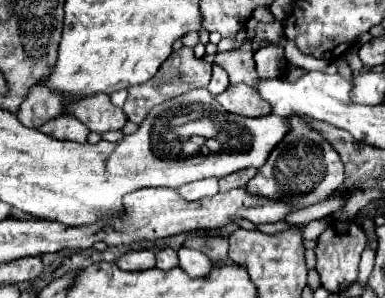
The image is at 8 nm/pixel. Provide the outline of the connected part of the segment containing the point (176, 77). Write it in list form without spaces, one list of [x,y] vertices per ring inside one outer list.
[[[179,48],[175,50],[159,68],[159,72],[147,80],[147,84],[141,84],[139,88],[129,88],[129,98],[123,106],[127,118],[135,124],[141,124],[145,120],[145,116],[151,112],[153,106],[169,100],[169,98],[175,98],[175,96],[181,96],[193,88],[207,88],[211,80],[211,62],[205,60],[205,58],[195,58],[193,50],[191,48]]]

